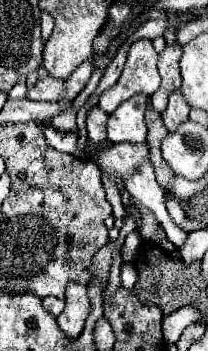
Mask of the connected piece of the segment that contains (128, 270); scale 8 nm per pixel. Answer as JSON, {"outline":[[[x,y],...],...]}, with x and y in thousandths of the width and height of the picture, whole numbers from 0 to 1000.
{"outline":[[[591,749],[577,772],[587,815],[601,821],[635,821],[663,798],[654,764],[620,749]]]}

